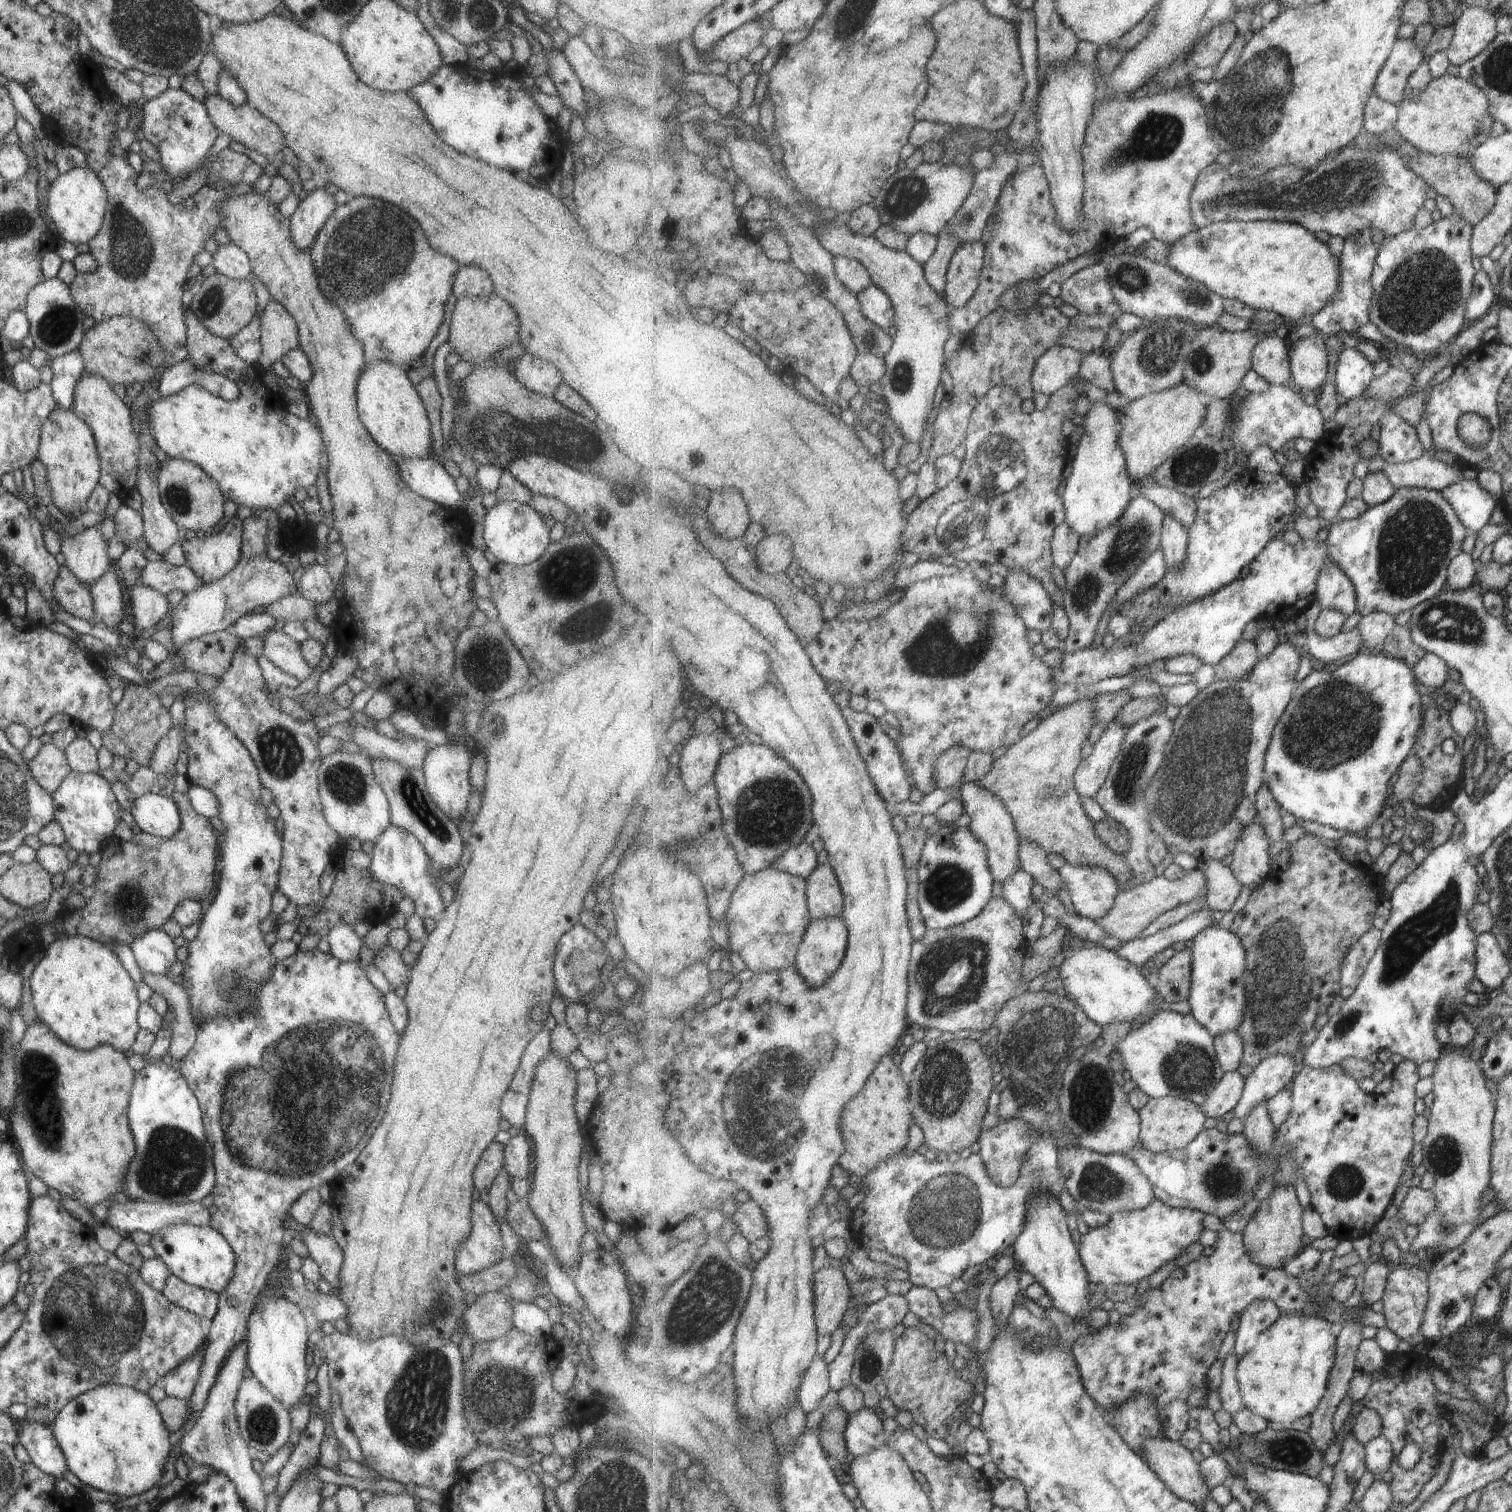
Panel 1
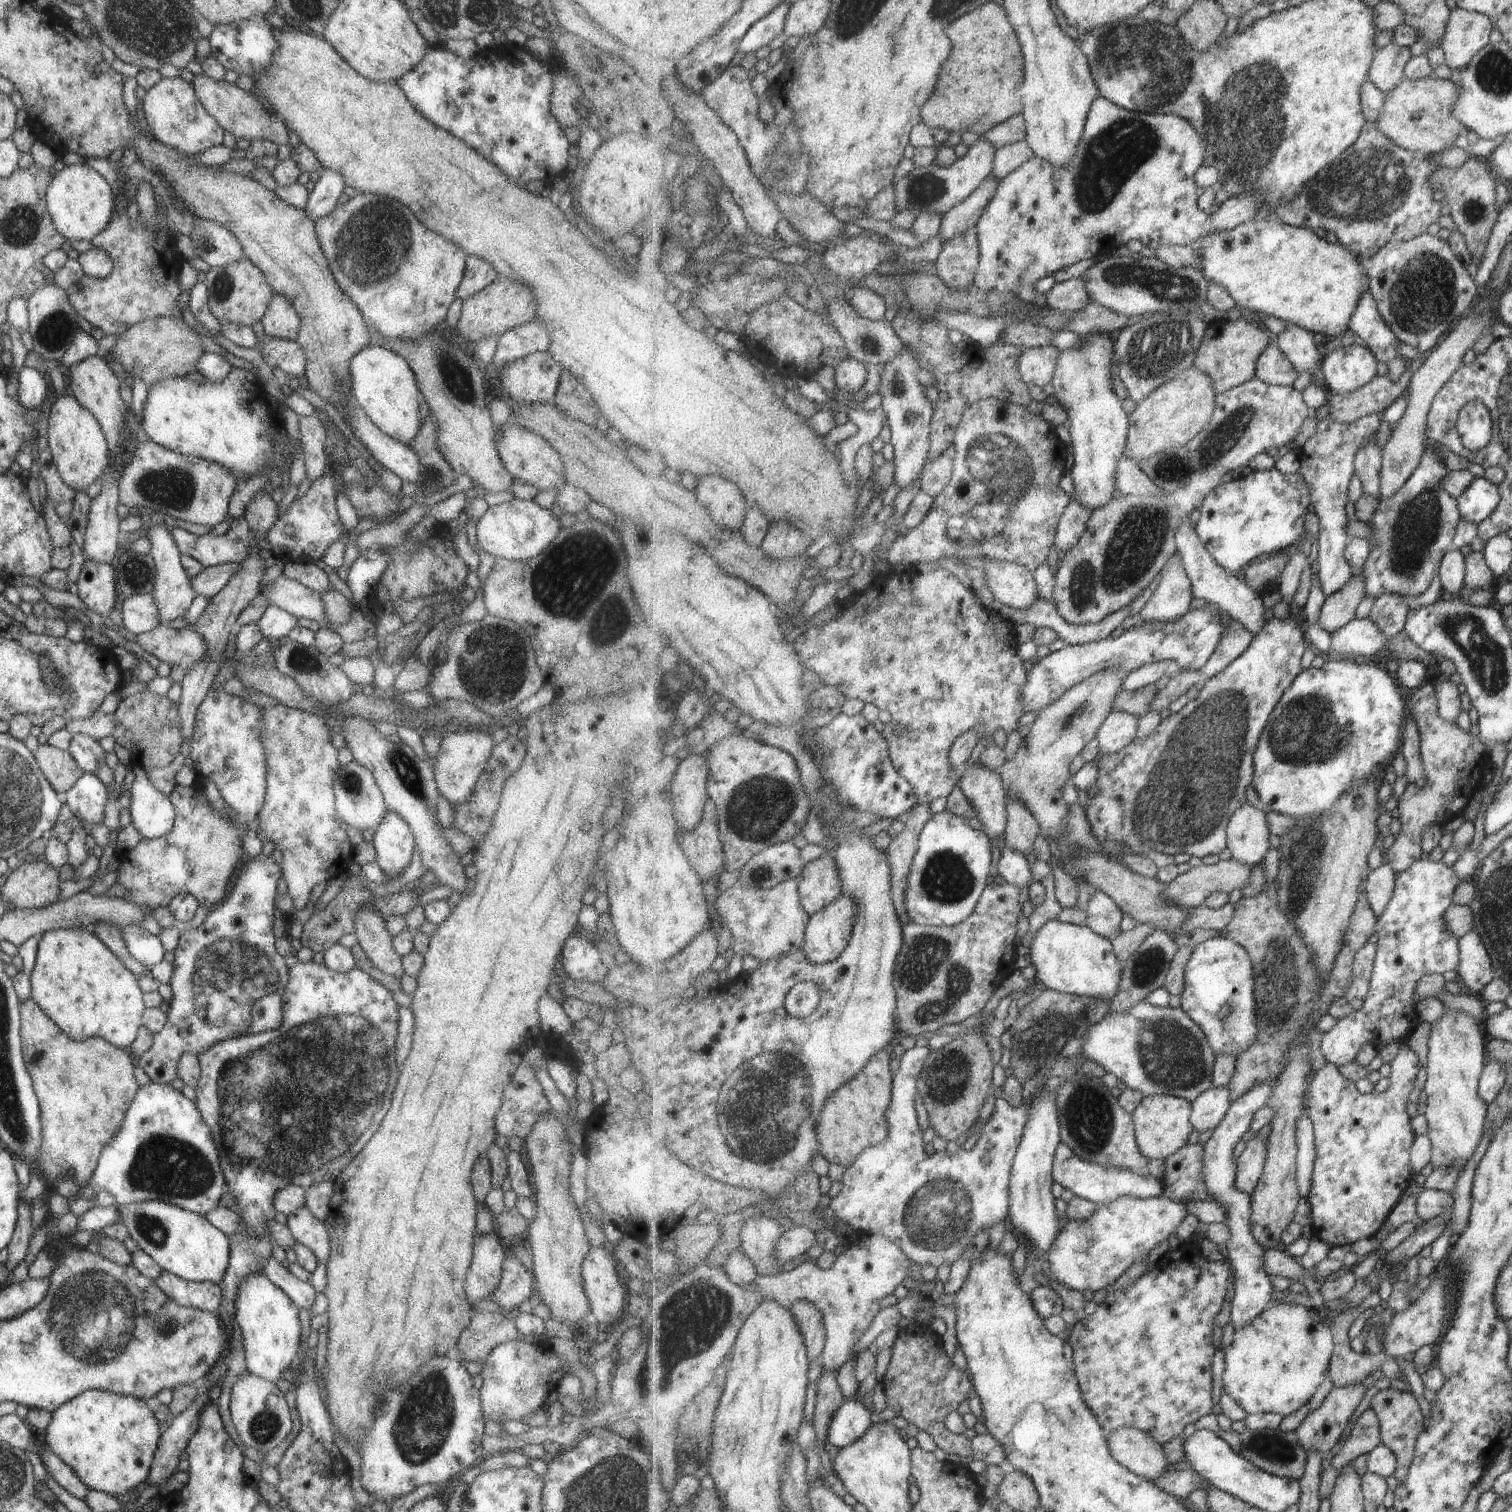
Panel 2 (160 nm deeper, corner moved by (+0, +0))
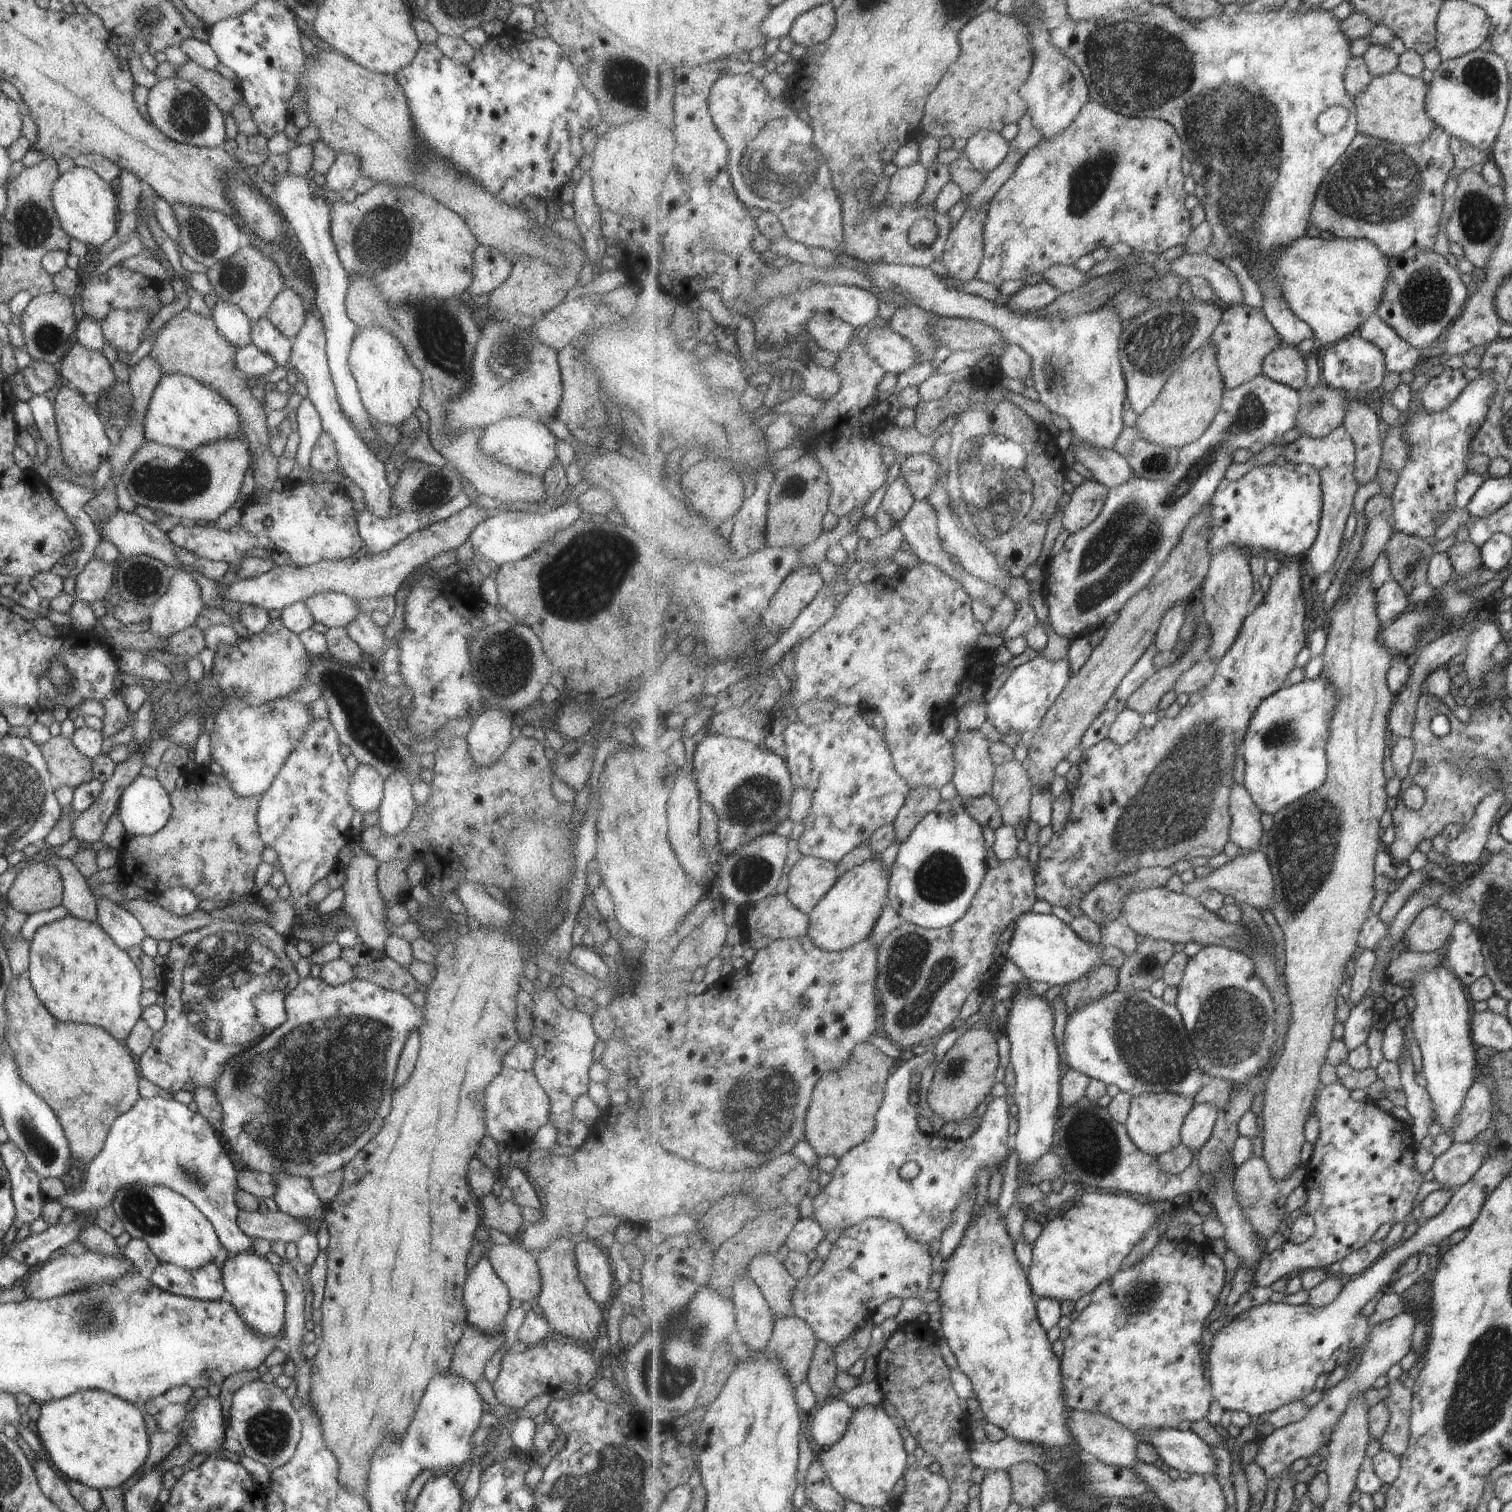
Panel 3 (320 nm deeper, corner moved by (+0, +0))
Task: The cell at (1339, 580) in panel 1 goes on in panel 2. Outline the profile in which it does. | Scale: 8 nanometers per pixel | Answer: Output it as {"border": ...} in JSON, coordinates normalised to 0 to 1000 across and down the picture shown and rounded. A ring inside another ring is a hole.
{"border":[[[913,274],[904,274],[894,280],[882,279],[880,275],[872,279],[870,286],[861,295],[858,301],[861,310],[860,313],[865,319],[868,327],[868,335],[873,345],[872,360],[872,374],[872,382],[874,391],[877,395],[888,391],[896,378],[890,370],[890,363],[893,355],[892,354],[891,331],[892,320],[895,317],[896,311],[896,301],[901,292],[907,290],[913,282]]]}

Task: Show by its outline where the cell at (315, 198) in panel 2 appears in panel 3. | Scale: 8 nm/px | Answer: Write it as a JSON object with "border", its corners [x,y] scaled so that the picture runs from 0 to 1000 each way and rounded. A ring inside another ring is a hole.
{"border":[[[224,101],[214,116],[216,126],[225,128],[233,124],[235,119],[238,118],[235,102]]]}

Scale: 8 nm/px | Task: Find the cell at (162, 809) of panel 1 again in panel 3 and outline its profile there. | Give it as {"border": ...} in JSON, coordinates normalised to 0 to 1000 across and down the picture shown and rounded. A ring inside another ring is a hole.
{"border":[[[91,513],[80,524],[77,532],[77,541],[86,554],[102,552],[113,539],[111,524],[103,515]]]}

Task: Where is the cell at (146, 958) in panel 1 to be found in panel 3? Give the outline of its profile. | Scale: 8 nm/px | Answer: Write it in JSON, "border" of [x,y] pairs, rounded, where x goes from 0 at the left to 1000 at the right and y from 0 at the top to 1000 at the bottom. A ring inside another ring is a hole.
{"border":[[[68,593],[63,593],[65,612],[79,628],[91,627],[96,616],[93,611],[80,599]]]}

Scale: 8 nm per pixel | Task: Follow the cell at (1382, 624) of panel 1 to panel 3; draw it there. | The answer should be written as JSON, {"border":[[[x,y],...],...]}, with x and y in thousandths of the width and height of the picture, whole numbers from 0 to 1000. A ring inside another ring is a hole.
{"border":[[[919,383],[910,392],[912,410],[917,414],[934,402],[931,392],[923,384]]]}

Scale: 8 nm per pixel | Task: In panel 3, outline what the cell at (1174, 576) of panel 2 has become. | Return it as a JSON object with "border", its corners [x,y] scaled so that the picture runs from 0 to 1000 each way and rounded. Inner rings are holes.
{"border":[[[786,398],[778,399],[769,409],[769,415],[767,415],[766,422],[764,423],[764,428],[768,433],[772,434],[776,427],[780,425],[782,413],[785,411],[785,401]]]}

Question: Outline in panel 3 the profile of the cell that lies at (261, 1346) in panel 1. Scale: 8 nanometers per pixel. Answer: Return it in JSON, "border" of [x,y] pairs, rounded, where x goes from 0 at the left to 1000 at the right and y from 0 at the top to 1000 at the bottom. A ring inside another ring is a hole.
{"border":[[[158,828],[158,829],[151,829],[146,837],[146,843],[149,854],[151,856],[150,861],[155,866],[163,880],[169,881],[170,884],[186,884],[188,878],[188,855],[186,851],[185,844],[175,831],[166,829],[166,828]]]}

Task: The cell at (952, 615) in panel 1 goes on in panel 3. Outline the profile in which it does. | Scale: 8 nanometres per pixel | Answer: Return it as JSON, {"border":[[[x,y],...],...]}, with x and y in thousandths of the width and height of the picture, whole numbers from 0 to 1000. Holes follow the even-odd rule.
{"border":[[[609,372],[603,377],[595,376],[594,378],[590,381],[583,381],[580,382],[579,385],[576,386],[568,386],[560,390],[560,393],[556,396],[556,399],[554,399],[554,403],[552,403],[552,407],[544,413],[542,417],[538,419],[536,422],[534,422],[530,427],[528,427],[528,431],[526,433],[526,445],[526,452],[523,453],[522,464],[524,468],[528,470],[530,466],[536,464],[536,463],[544,463],[544,462],[552,463],[554,466],[558,467],[567,467],[570,470],[576,470],[579,468],[581,472],[584,474],[586,479],[584,481],[584,485],[586,488],[587,493],[589,493],[589,500],[591,501],[592,508],[597,512],[600,519],[602,519],[602,522],[606,522],[606,521],[624,521],[625,519],[630,517],[632,513],[632,500],[631,493],[630,491],[628,491],[625,487],[624,487],[624,483],[622,481],[623,477],[630,472],[631,470],[630,462],[633,460],[636,455],[638,455],[640,452],[644,451],[643,448],[646,448],[649,444],[653,444],[655,445],[657,442],[659,440],[656,437],[655,432],[657,430],[650,430],[647,429],[646,423],[647,420],[651,420],[651,412],[645,409],[644,403],[642,403],[642,394],[639,392],[639,390],[634,386],[630,382],[628,382],[622,376],[618,376],[618,374]],[[647,440],[651,440],[651,441],[646,442]],[[603,480],[606,481],[605,484],[603,483]]]}

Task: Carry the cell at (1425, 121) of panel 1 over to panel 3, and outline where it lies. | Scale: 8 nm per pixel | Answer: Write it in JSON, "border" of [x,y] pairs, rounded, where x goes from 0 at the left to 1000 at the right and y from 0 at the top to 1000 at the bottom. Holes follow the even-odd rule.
{"border":[[[927,47],[919,50],[908,52],[901,62],[896,64],[899,75],[899,88],[920,95],[931,96],[941,95],[952,85],[946,77],[944,77],[944,63],[946,56],[940,52],[931,50]]]}

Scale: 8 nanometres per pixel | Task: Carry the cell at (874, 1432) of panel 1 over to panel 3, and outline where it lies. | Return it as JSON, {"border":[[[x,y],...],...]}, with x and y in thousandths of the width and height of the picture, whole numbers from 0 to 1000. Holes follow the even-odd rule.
{"border":[[[559,926],[542,930],[537,937],[537,950],[543,956],[551,957],[562,946],[565,931]]]}

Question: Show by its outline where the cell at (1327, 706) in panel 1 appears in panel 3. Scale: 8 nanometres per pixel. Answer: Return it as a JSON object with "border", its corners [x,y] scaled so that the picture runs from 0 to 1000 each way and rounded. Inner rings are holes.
{"border":[[[872,446],[868,450],[850,454],[833,467],[831,472],[827,476],[827,481],[825,484],[821,496],[824,504],[823,521],[835,538],[843,539],[856,532],[858,529],[867,526],[867,524],[872,524],[875,519],[878,519],[880,510],[878,495],[880,489],[880,479],[882,478],[883,471],[886,470],[887,465],[888,458],[886,458],[886,454],[880,452],[878,447]]]}

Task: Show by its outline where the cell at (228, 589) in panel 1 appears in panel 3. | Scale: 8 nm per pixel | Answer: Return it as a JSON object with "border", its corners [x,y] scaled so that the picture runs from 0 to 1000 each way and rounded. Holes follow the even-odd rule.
{"border":[[[221,391],[208,392],[199,397],[208,411],[218,415],[227,415],[231,413],[237,402],[233,396]]]}

